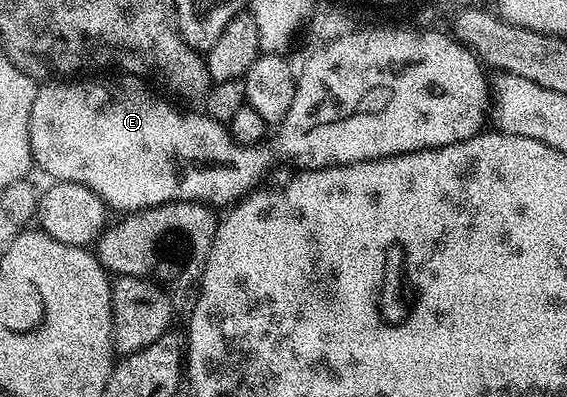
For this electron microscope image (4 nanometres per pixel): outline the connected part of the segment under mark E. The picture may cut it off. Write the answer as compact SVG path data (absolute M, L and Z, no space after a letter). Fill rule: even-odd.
M96 86L90 89L58 87L46 90L41 88L35 97L35 105L31 105L31 121L29 122L29 144L31 145L33 162L38 168L42 167L50 175L50 180L78 183L87 189L91 189L112 210L114 207L115 210L121 211L117 213L142 211L144 207L158 207L164 203L204 203L213 209L225 206L225 208L228 208L230 205L244 200L260 184L257 182L261 179L261 171L259 168L253 167L252 154L254 152L234 141L233 136L227 130L226 124L215 121L204 113L184 115L183 112L176 111L173 107L176 106L170 100L156 99L151 93L127 93Z

